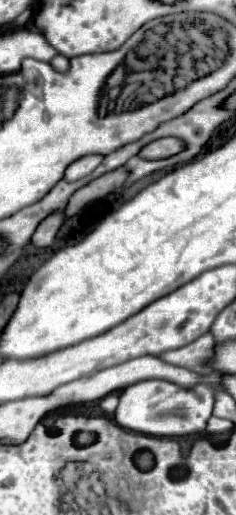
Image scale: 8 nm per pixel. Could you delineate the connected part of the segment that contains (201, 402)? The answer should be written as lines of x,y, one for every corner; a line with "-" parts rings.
142,380
120,394
120,404
116,408
118,424
126,430
134,430
148,436
186,436
186,434
200,434
206,428
208,418
212,416
214,408
214,394
212,386
194,386
182,388
178,384
166,380

